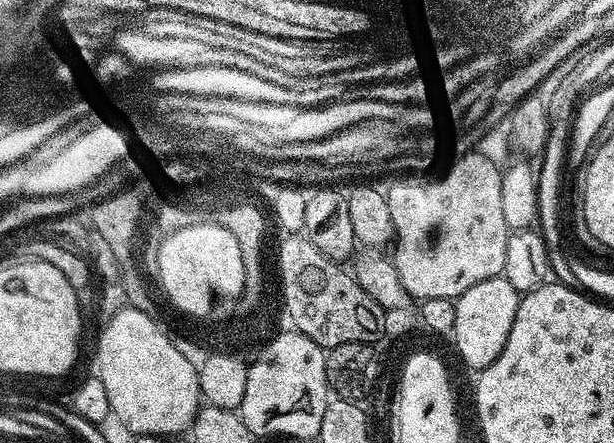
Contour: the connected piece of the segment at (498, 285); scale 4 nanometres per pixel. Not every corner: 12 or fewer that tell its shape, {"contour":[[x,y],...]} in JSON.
{"contour":[[496,277],[455,300],[465,366],[497,361],[520,292]]}

